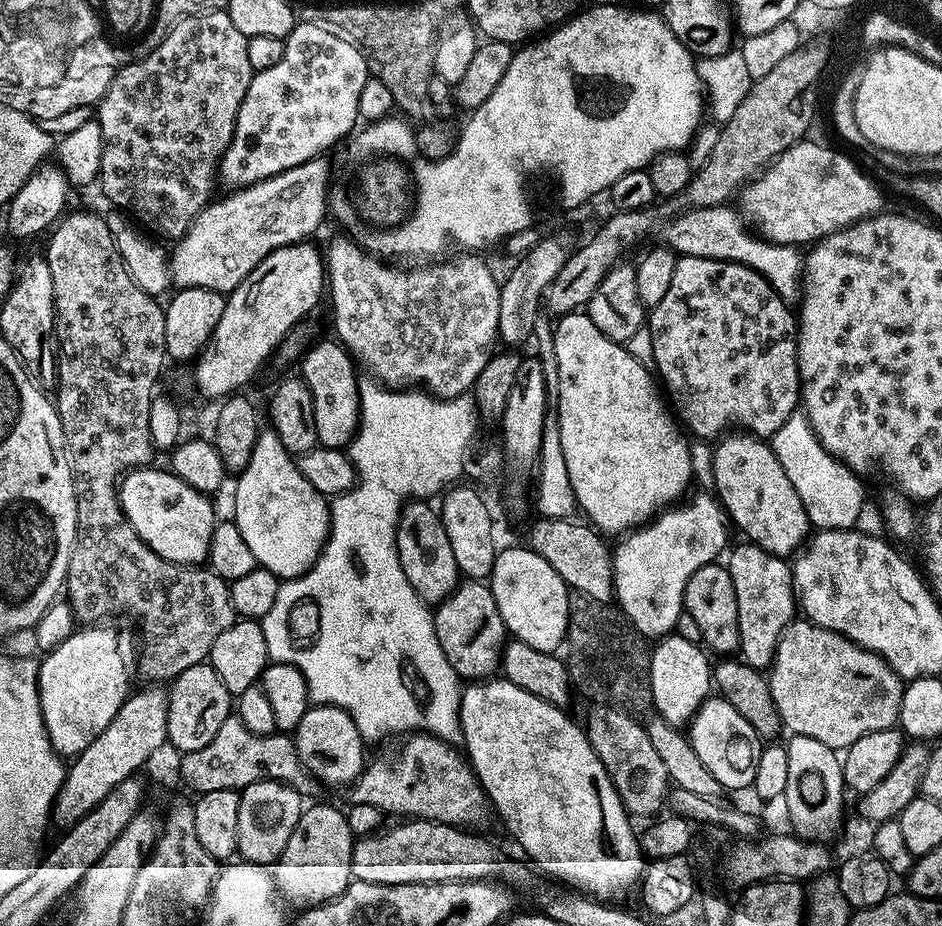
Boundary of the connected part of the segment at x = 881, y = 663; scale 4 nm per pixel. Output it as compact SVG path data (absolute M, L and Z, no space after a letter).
M794 618L788 623L766 675L774 706L778 706L781 725L789 733L816 738L835 750L846 750L858 742L862 734L886 730L899 721L905 681L878 654L858 647L853 640L813 624L807 618Z

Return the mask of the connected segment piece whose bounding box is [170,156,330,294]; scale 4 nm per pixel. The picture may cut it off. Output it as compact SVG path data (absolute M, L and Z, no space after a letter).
M316 156L304 164L290 170L282 170L265 180L248 184L239 190L227 193L225 200L217 199L209 203L196 216L196 221L186 235L180 237L176 248L170 252L170 280L177 289L205 288L215 292L230 294L244 279L250 270L262 262L274 250L287 244L299 244L312 238L320 228L324 216L329 215L328 194L330 191L330 172L324 156Z

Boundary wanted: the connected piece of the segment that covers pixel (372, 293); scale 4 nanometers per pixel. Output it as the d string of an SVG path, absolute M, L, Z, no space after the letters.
M346 236L334 239L325 253L326 280L328 283L328 296L332 298L332 314L334 316L335 335L339 343L344 345L359 365L367 369L379 383L393 390L408 390L413 386L423 386L431 395L441 398L465 395L475 385L478 374L482 374L482 366L494 355L494 347L498 337L498 298L500 297L500 284L492 277L492 272L479 260L476 254L456 254L449 264L436 264L433 268L420 268L417 272L402 272L386 264L383 259L372 257L365 252L359 244Z

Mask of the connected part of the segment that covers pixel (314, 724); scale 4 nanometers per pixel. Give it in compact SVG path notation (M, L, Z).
M317 704L309 706L306 714L302 714L302 722L298 722L294 733L298 758L306 766L306 770L316 777L321 785L344 784L351 786L360 773L364 771L366 742L362 734L358 734L358 726L354 726L354 718L333 704Z

